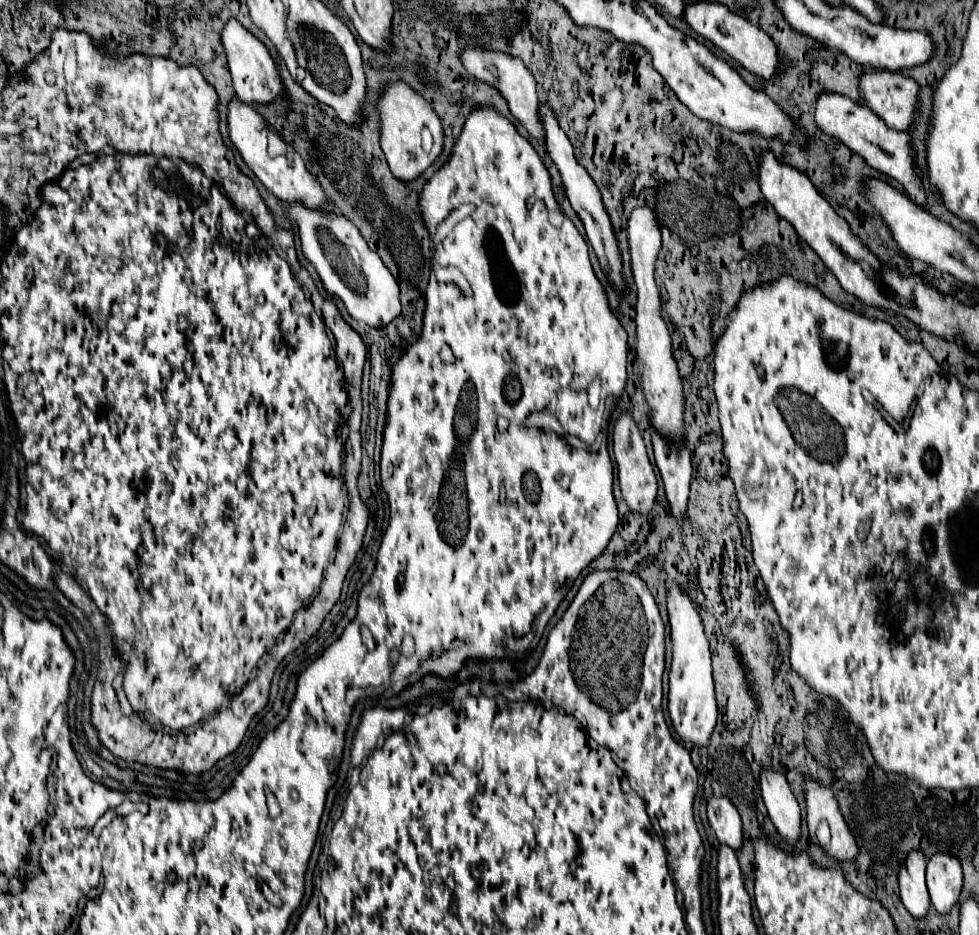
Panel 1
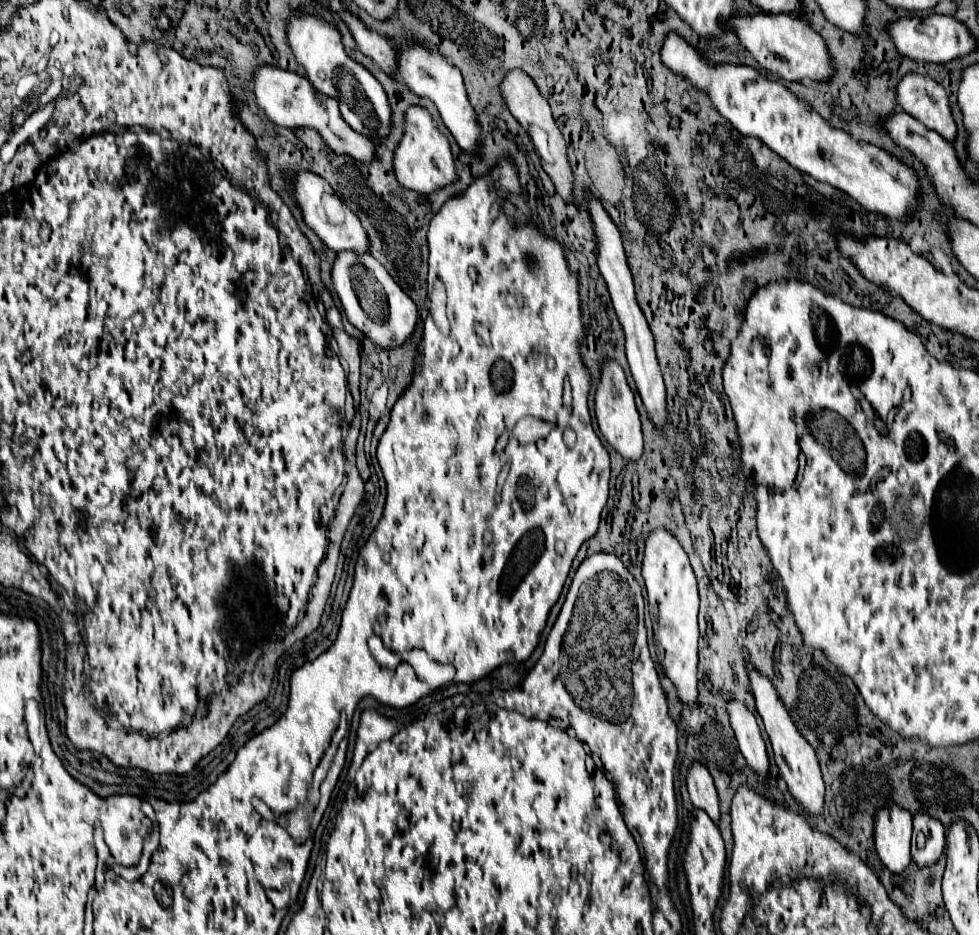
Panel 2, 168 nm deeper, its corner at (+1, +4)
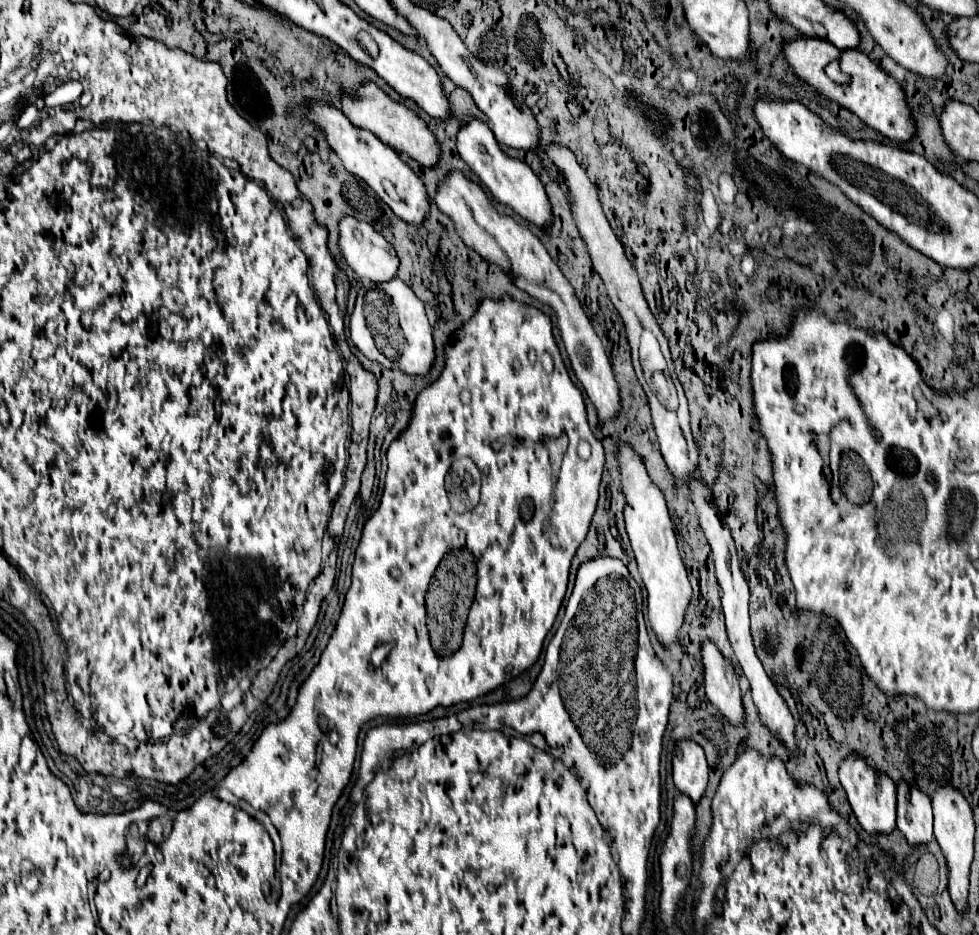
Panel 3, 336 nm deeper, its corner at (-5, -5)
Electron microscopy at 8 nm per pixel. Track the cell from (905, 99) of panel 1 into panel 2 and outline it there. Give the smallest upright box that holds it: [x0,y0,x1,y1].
[894,73,956,141]

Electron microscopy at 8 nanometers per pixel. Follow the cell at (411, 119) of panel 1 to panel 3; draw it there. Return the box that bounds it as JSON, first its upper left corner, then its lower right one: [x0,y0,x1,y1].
[434,172,620,422]

